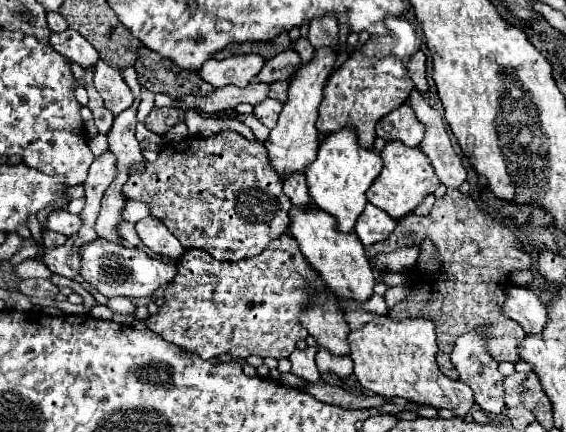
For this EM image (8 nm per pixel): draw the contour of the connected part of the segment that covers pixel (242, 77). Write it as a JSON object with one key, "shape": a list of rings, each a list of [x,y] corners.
{"shape":[[[260,54],[248,56],[230,56],[226,60],[210,60],[198,72],[206,82],[220,88],[226,84],[246,86],[266,64],[266,58]]]}

